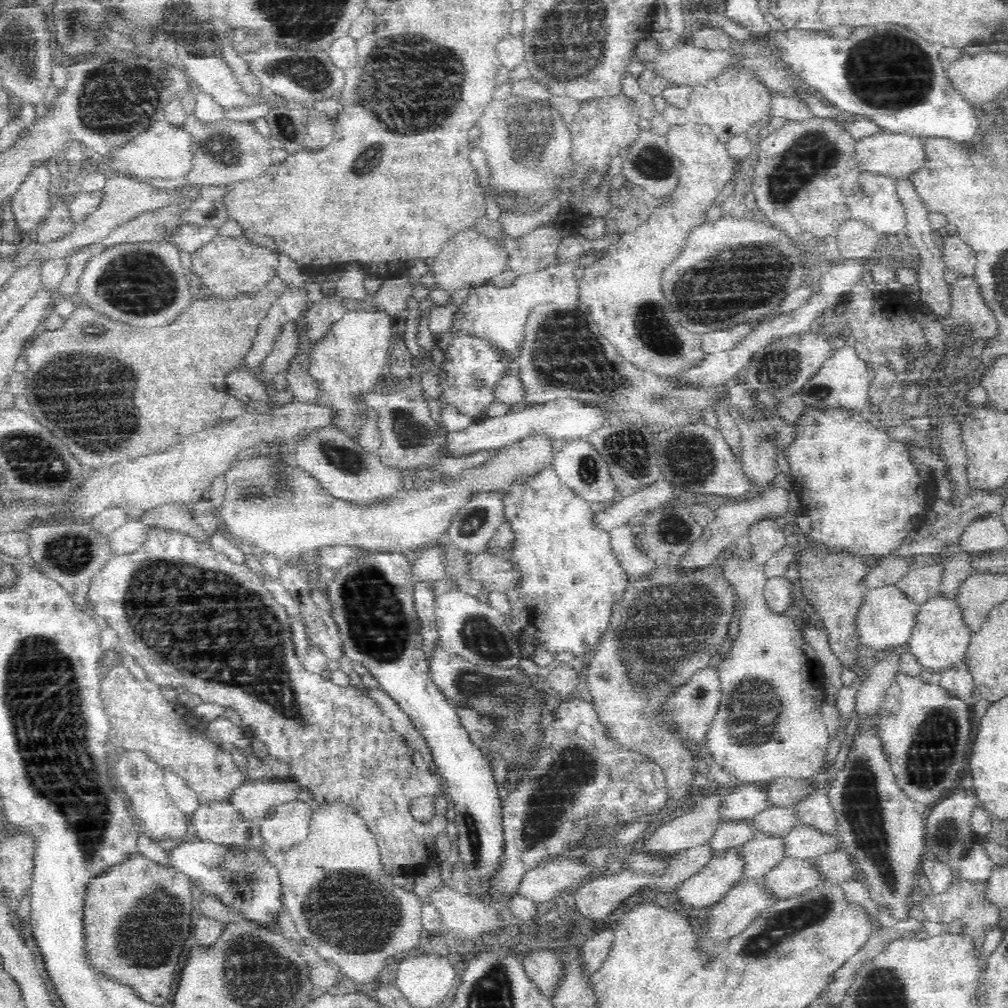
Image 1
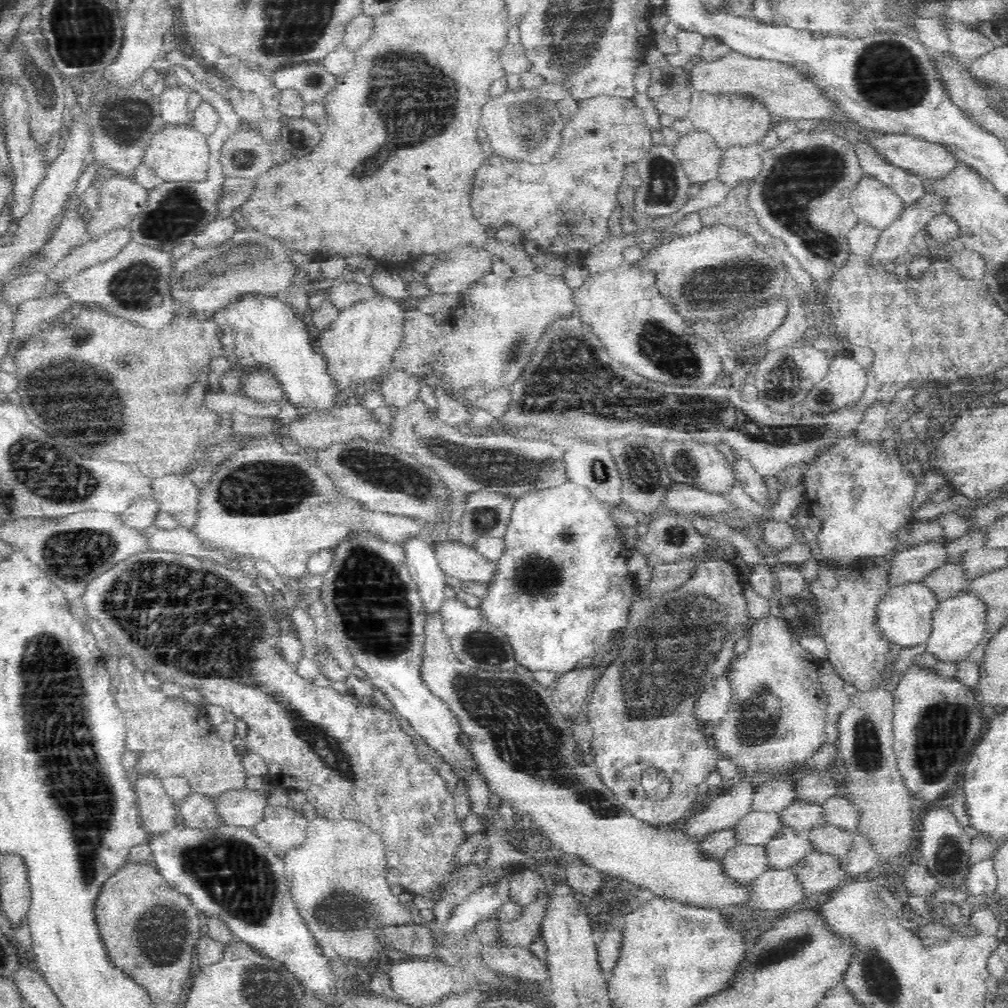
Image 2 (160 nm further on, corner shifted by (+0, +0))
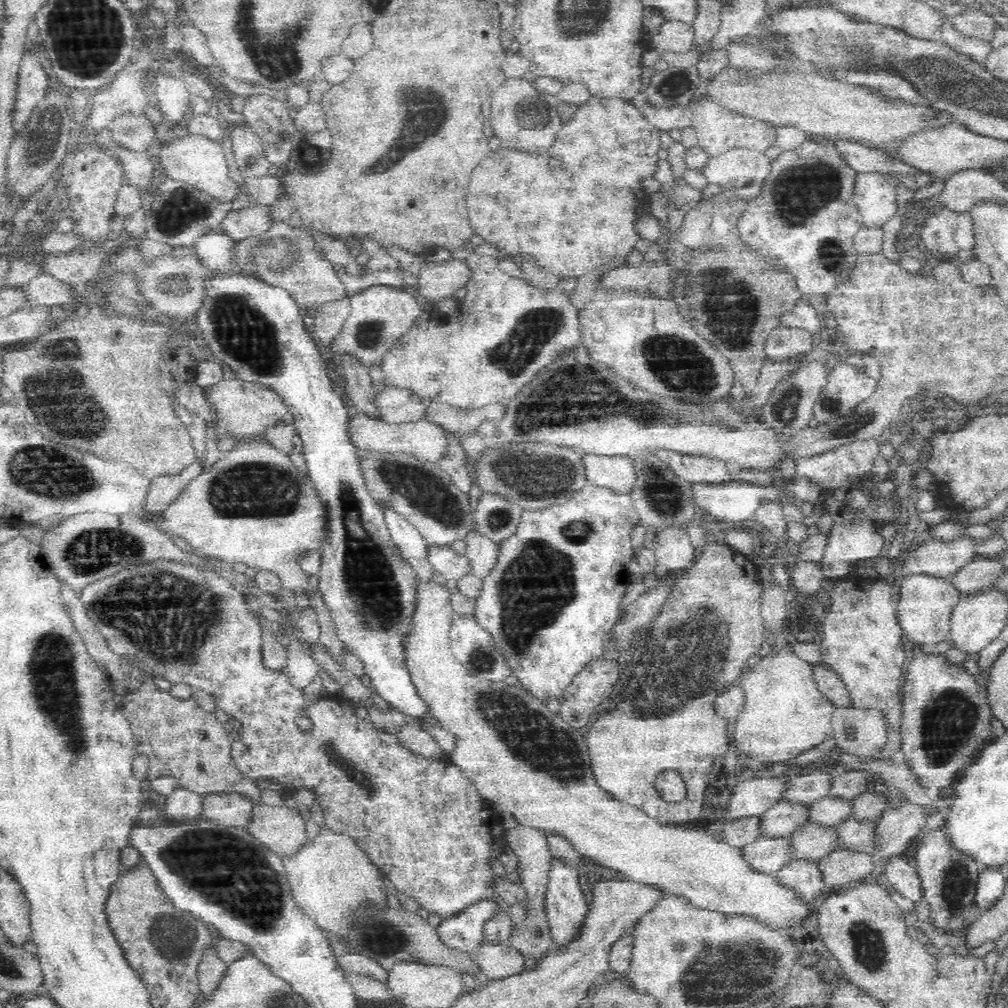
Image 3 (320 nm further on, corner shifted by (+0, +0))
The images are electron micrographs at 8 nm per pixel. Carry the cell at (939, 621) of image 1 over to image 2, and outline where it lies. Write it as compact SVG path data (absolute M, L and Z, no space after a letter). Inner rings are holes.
M968 592L938 601L932 612L932 628L926 642L926 652L930 652L940 662L964 660L977 646L984 632L986 608Z

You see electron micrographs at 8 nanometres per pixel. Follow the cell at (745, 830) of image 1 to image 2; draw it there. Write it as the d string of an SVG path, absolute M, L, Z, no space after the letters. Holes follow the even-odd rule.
M748 811L733 828L735 844L763 845L780 830L781 822L777 813Z

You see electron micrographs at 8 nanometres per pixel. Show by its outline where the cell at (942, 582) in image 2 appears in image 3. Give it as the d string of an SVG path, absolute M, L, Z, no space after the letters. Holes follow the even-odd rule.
M980 557L968 562L947 579L960 596L966 597L990 589L996 578L1005 572L998 561Z

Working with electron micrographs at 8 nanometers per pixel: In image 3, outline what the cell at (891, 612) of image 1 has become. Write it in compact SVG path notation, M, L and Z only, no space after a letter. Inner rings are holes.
M913 575L904 578L896 603L896 625L900 627L901 638L912 640L917 646L933 646L945 640L950 628L950 612L962 598L950 585L947 578L934 578L925 575Z

